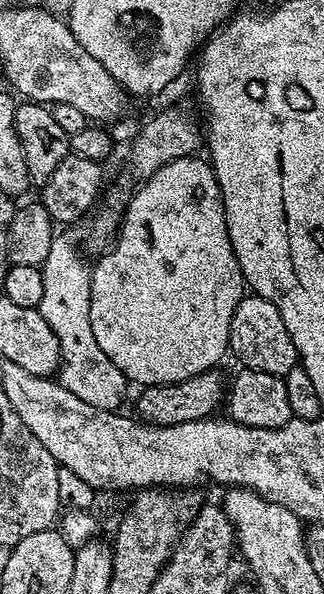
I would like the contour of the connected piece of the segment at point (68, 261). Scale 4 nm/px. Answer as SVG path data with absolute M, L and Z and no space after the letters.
M68 228L65 234L57 233L50 244L50 256L46 256L42 267L42 304L40 315L54 328L60 349L60 369L58 380L78 400L86 400L94 408L119 411L124 397L128 394L128 377L98 348L94 340L94 328L90 328L90 288L92 271L89 263L84 263L76 255L75 229Z

